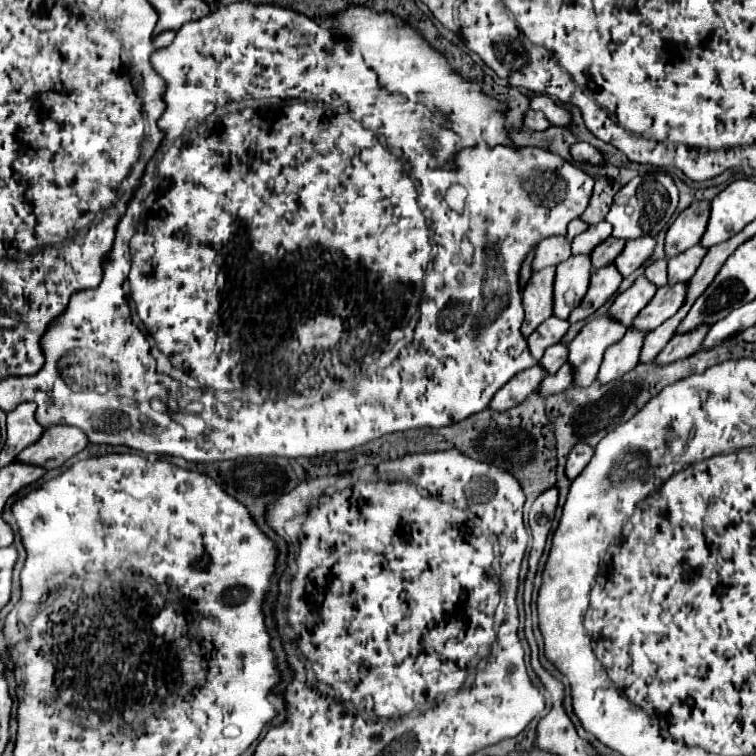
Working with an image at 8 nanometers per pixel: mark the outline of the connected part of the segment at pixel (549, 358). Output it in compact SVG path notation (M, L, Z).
M559 342L549 346L549 350L545 350L545 356L539 360L539 364L543 364L545 370L549 370L549 374L555 374L567 362L567 356L569 356L569 344Z

